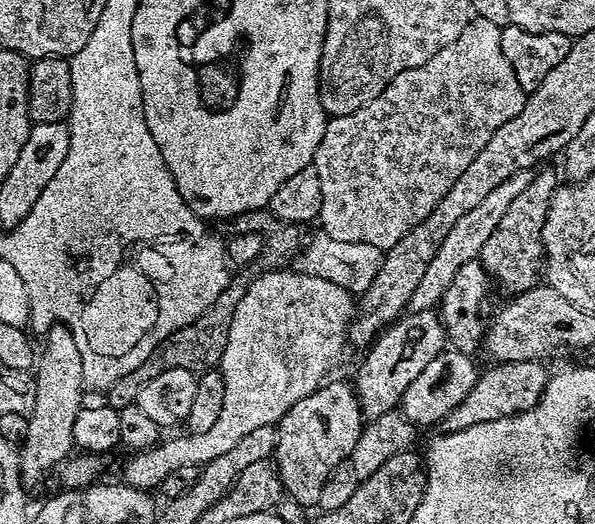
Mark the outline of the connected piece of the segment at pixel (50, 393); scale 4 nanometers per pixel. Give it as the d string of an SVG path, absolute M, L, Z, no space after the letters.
M62 324L50 326L42 342L37 354L37 369L34 371L37 400L27 415L27 435L17 450L19 478L27 492L41 489L43 481L50 474L52 477L53 471L71 457L75 446L73 424L77 421L77 412L85 405L81 352L71 329Z

